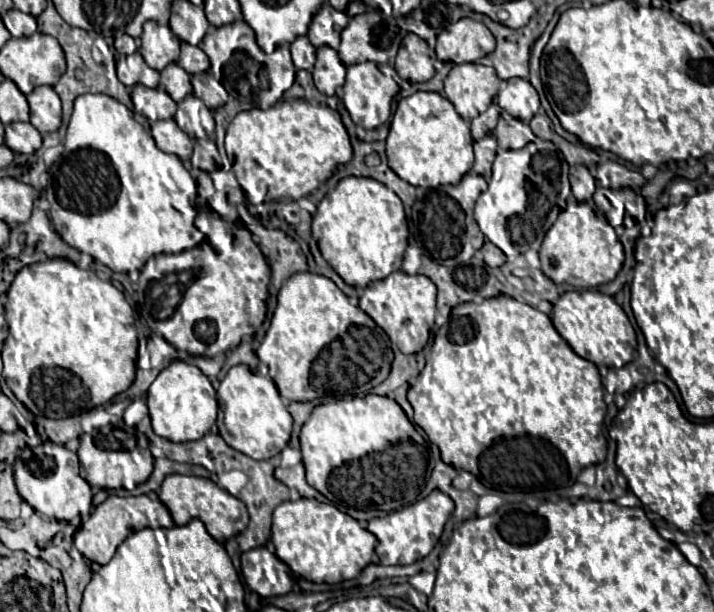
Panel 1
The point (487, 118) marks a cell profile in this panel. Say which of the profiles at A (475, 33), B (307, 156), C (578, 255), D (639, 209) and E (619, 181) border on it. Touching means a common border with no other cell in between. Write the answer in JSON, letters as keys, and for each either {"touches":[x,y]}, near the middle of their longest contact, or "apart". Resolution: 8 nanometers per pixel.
{"A":"apart","B":"apart","C":"apart","D":"apart","E":"apart"}

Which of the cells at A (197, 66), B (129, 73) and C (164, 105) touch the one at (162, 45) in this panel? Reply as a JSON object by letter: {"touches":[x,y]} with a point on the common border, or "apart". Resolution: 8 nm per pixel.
{"A":{"touches":[179,53]},"B":{"touches":[146,62]},"C":"apart"}

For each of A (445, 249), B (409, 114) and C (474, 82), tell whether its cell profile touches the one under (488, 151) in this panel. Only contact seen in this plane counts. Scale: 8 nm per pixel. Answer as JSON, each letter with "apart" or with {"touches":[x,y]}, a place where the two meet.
{"A":{"touches":[479,174]},"B":{"touches":[473,154]},"C":"apart"}

